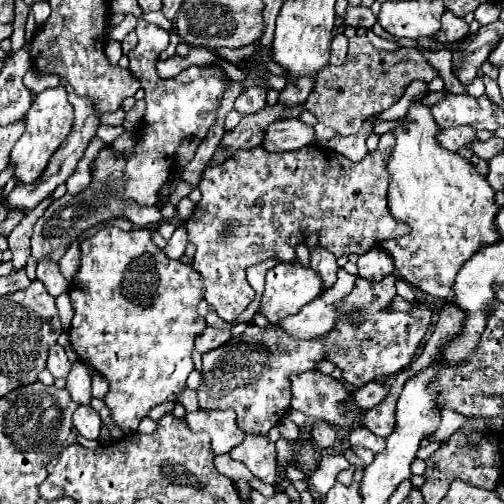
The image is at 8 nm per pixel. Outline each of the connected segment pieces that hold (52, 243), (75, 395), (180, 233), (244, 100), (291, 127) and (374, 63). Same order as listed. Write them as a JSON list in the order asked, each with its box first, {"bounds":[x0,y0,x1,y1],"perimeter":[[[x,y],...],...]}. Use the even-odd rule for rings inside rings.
[{"bounds":[31,146,163,262],"perimeter":[[[111,146],[101,148],[101,152],[95,158],[95,166],[91,172],[91,184],[79,192],[79,194],[65,194],[59,200],[53,200],[53,204],[45,210],[45,214],[35,224],[35,234],[31,238],[31,254],[39,260],[43,256],[49,256],[53,262],[61,260],[61,256],[67,252],[71,242],[87,228],[91,228],[97,222],[109,220],[113,217],[126,217],[138,227],[146,227],[149,224],[157,224],[163,220],[156,206],[141,207],[134,201],[125,203],[123,190],[125,188],[125,154],[117,152]]]},{"bounds":[67,364,91,404],"perimeter":[[[73,364],[71,374],[67,376],[67,392],[71,394],[73,402],[89,404],[91,402],[91,376],[83,364]]]},{"bounds":[165,224,187,260],"perimeter":[[[179,224],[177,230],[173,232],[173,236],[169,238],[167,246],[165,246],[165,254],[179,260],[183,256],[183,252],[185,252],[185,246],[187,246],[187,230],[185,230],[183,224]]]},{"bounds":[235,86,267,114],"perimeter":[[[249,86],[241,92],[241,96],[235,102],[235,110],[241,114],[255,114],[261,108],[265,108],[265,94],[267,88],[265,86]]]},{"bounds":[261,118,315,152],"perimeter":[[[285,118],[269,124],[261,146],[265,148],[265,152],[285,152],[303,148],[313,142],[315,142],[313,126],[307,126],[297,118]]]},{"bounds":[305,36,437,136],"perimeter":[[[353,36],[348,39],[348,44],[347,60],[341,66],[323,68],[305,102],[305,108],[315,114],[321,124],[333,128],[341,136],[357,134],[367,118],[391,108],[413,80],[431,82],[437,78],[437,70],[421,56],[417,48],[387,52],[375,48],[367,36]]]}]

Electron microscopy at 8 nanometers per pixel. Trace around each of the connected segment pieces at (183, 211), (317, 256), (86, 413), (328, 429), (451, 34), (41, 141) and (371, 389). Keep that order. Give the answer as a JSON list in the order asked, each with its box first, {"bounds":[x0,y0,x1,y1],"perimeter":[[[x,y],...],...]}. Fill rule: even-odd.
[{"bounds":[176,197,195,221],"perimeter":[[[188,197],[183,198],[176,206],[178,218],[182,221],[187,220],[193,213],[194,208],[195,204]]]},{"bounds":[311,246,339,288],"perimeter":[[[317,246],[311,252],[311,268],[319,274],[319,278],[323,282],[323,288],[329,288],[329,286],[335,284],[335,274],[337,274],[339,266],[337,266],[335,256],[331,252]]]},{"bounds":[73,406,103,440],"perimeter":[[[79,406],[73,414],[73,424],[81,436],[93,438],[93,440],[99,438],[99,430],[103,426],[99,414],[91,406]]]},{"bounds":[311,420,335,450],"perimeter":[[[317,420],[317,422],[311,426],[311,436],[313,436],[313,440],[315,440],[315,444],[317,444],[319,450],[331,448],[333,442],[335,442],[335,430],[333,430],[333,426],[329,426],[329,422],[325,422],[325,420]]]},{"bounds":[435,10,469,44],"perimeter":[[[447,10],[441,16],[441,30],[435,36],[445,44],[461,42],[463,38],[469,36],[469,24],[463,18],[457,18],[457,16],[453,16],[453,12]]]},{"bounds":[9,86,73,184],"perimeter":[[[57,86],[37,94],[29,112],[23,118],[23,124],[25,124],[25,132],[11,150],[9,166],[15,170],[13,178],[17,180],[17,184],[31,184],[33,180],[41,176],[49,158],[53,156],[53,152],[61,146],[61,142],[67,138],[67,134],[73,128],[73,106],[67,100],[65,88]]]},{"bounds":[353,380,389,410],"perimeter":[[[373,380],[373,384],[365,384],[357,390],[353,390],[353,398],[361,408],[371,410],[373,406],[377,406],[383,400],[385,392],[389,392],[389,386],[379,380]]]}]

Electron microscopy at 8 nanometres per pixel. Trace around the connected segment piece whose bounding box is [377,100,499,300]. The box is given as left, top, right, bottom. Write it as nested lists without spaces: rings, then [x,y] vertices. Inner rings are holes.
[[[421,100],[411,102],[405,122],[393,128],[395,148],[387,160],[389,174],[389,212],[395,220],[405,222],[411,232],[377,244],[389,252],[397,272],[413,286],[443,300],[453,300],[453,280],[475,250],[483,244],[495,242],[495,216],[499,206],[495,204],[495,190],[487,178],[481,176],[475,166],[457,152],[445,150],[437,142],[441,128],[433,124],[429,116],[429,104]]]

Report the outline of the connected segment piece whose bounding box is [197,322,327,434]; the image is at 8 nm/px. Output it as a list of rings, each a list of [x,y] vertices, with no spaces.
[[[247,324],[245,332],[241,336],[231,338],[227,344],[223,344],[221,348],[215,348],[213,352],[205,352],[203,354],[203,378],[201,378],[201,386],[197,388],[197,398],[199,398],[199,408],[203,410],[235,410],[237,414],[237,426],[243,432],[255,432],[255,434],[267,434],[271,430],[271,426],[279,424],[283,420],[283,416],[289,412],[289,400],[291,400],[291,392],[289,392],[289,376],[297,374],[297,372],[313,372],[317,370],[315,366],[319,362],[323,362],[327,358],[327,350],[321,338],[309,338],[309,340],[293,340],[291,336],[287,336],[287,332],[283,328],[277,326],[267,326],[261,328],[257,324]]]

